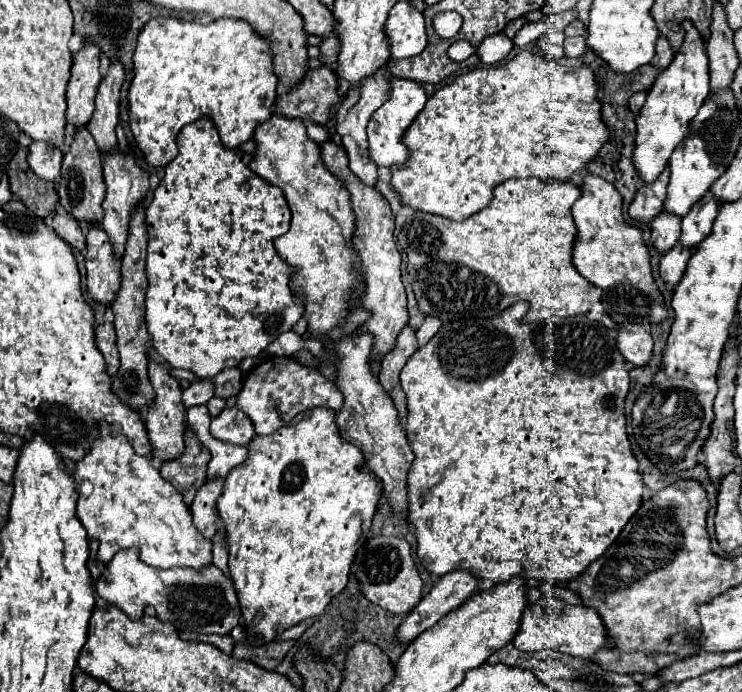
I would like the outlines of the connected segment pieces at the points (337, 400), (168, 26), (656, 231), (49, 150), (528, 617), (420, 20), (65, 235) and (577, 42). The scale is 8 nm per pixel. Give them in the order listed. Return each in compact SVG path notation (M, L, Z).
M274 356L270 360L260 362L256 368L252 368L244 380L242 390L236 396L236 406L252 420L256 434L276 432L284 424L292 422L294 416L298 416L300 412L320 408L320 406L338 412L342 404L344 404L344 396L336 388L336 384L326 380L318 372L318 368L302 366L300 362L288 356L282 358Z
M154 18L138 34L134 50L134 78L128 90L130 130L144 160L154 168L174 160L178 132L200 116L214 122L226 148L238 148L254 136L256 124L272 116L276 84L270 48L244 20L220 18L204 26Z
M660 212L660 216L656 216L650 222L650 228L652 228L652 236L650 236L652 246L660 254L666 254L678 242L678 236L680 236L678 216L666 216L666 212Z
M42 140L32 142L28 150L30 150L28 164L30 164L32 172L42 180L56 182L60 176L62 154L54 146L50 146L48 142L42 142Z
M544 596L536 604L530 604L524 608L520 628L512 640L512 644L524 652L538 652L548 648L548 650L558 650L584 660L594 656L598 650L606 648L606 642L608 642L606 628L596 610L586 606L572 606L550 596Z
M396 2L384 24L390 44L390 58L410 58L426 48L424 16L408 2Z
M56 212L52 216L52 228L54 232L66 242L70 244L72 248L84 252L86 250L86 240L84 240L84 234L80 230L80 224L66 212Z
M566 38L564 40L564 54L568 56L568 58L578 58L578 56L582 56L586 52L586 42L584 42L584 38Z

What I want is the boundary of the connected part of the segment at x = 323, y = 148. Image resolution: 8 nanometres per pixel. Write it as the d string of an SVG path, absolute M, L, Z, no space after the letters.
M326 140L326 142L320 144L320 156L322 156L324 166L332 174L342 178L344 184L346 184L346 190L350 192L350 202L352 202L352 210L354 210L354 216L356 216L356 230L352 234L350 244L360 258L360 276L364 280L364 294L360 298L360 308L370 312L370 318L362 326L358 326L356 332L374 336L370 362L380 362L384 358L384 354L388 354L394 348L400 330L408 324L406 294L404 294L404 286L400 282L402 256L400 256L400 252L394 244L394 238L392 238L392 234L394 234L394 214L390 210L388 200L378 190L362 184L350 172L348 156L346 156L346 150L342 146L334 144L332 140Z

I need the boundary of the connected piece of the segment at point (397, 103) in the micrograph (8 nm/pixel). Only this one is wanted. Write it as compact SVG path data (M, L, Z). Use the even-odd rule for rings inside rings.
M390 76L388 82L390 82L388 100L372 114L368 128L366 128L368 144L370 144L370 158L378 166L386 166L386 168L390 168L392 164L402 164L402 160L410 156L410 150L402 144L402 134L414 122L414 118L422 112L426 104L426 92L422 84L414 80L406 80L406 78L394 78L394 76Z

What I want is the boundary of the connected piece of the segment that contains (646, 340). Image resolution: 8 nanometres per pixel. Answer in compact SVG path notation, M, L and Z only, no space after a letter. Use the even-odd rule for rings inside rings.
M618 324L618 350L634 366L648 364L652 356L652 336L642 324Z

